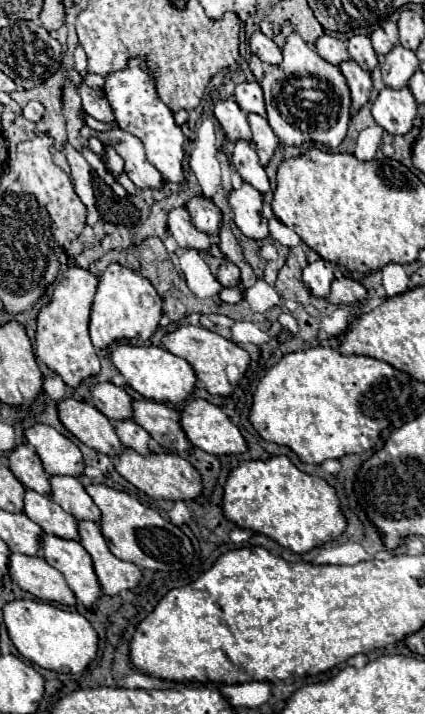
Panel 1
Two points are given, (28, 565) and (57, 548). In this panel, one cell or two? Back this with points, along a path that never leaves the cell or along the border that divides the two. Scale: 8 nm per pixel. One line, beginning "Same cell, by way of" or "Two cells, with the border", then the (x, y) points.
Two cells, with the border (40, 554), (49, 566), (53, 566), (53, 568), (56, 568), (63, 574), (69, 588), (75, 595), (77, 604)

